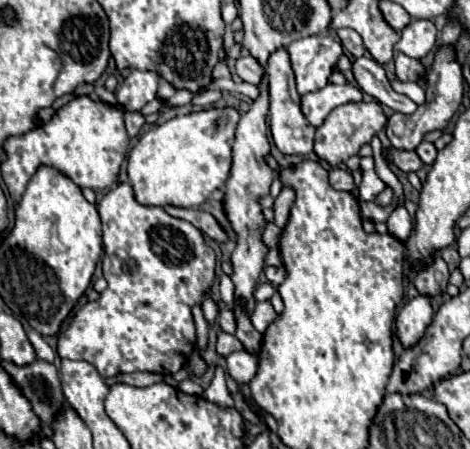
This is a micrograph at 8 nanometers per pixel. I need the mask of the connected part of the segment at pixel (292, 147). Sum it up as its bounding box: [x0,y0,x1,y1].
[267,49,315,155]

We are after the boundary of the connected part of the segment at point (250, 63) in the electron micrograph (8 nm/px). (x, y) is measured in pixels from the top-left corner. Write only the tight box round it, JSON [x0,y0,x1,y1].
[235,55,263,85]

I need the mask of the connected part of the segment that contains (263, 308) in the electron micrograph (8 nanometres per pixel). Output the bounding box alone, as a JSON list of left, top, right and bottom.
[251,301,277,333]

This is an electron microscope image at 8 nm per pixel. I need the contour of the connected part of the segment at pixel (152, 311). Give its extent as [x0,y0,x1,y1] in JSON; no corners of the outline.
[57,183,215,377]

